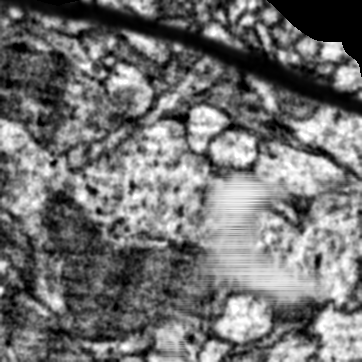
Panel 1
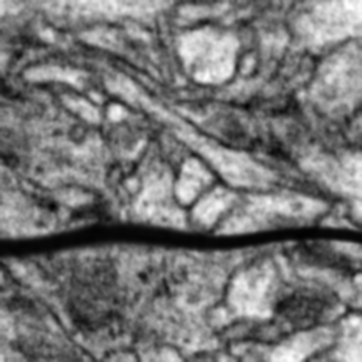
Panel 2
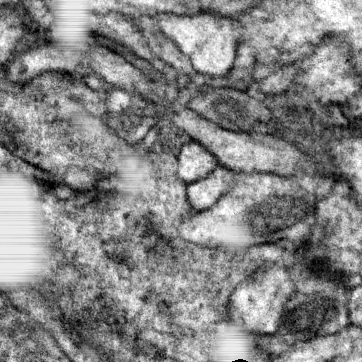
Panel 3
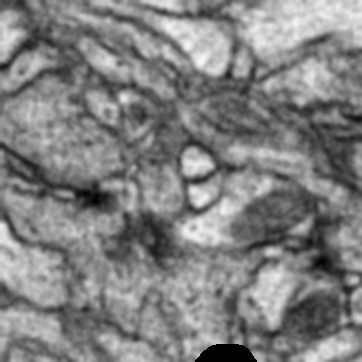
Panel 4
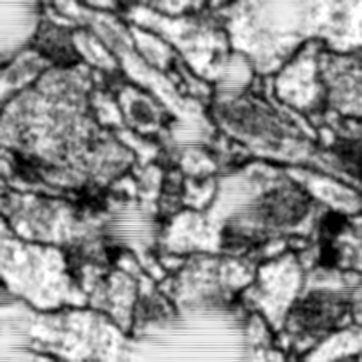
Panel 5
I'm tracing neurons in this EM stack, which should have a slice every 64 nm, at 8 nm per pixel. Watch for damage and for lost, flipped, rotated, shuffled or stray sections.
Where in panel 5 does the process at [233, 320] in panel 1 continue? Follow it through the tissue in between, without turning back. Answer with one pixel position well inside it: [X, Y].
[280, 280]

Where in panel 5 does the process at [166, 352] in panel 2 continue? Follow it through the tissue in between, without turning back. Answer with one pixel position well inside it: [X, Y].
[153, 317]

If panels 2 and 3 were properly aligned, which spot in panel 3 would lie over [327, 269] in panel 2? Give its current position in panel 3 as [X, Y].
[327, 284]

